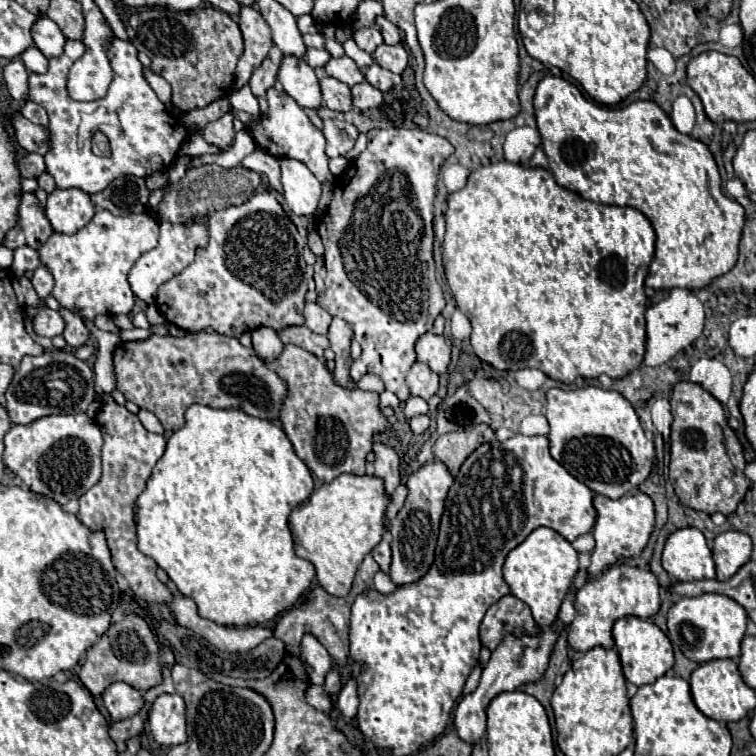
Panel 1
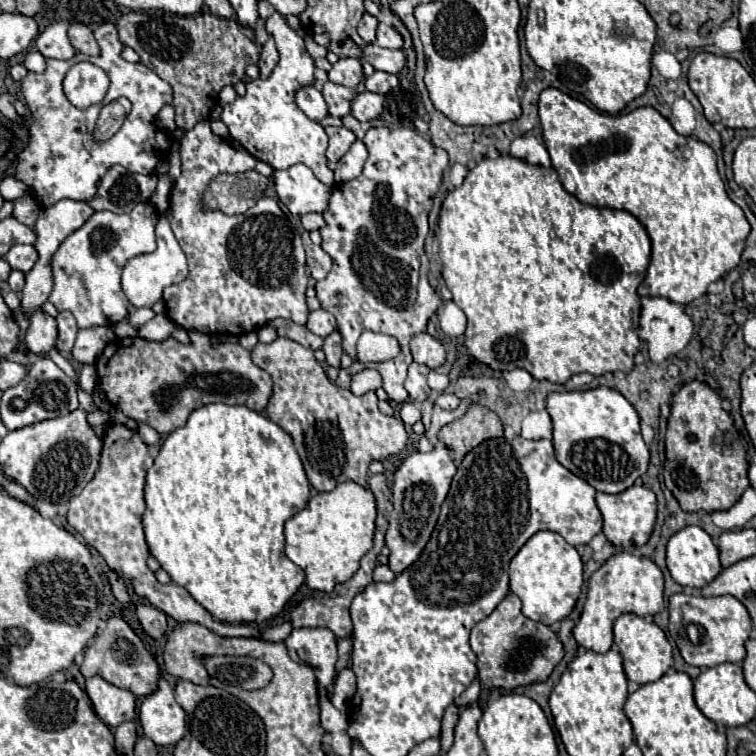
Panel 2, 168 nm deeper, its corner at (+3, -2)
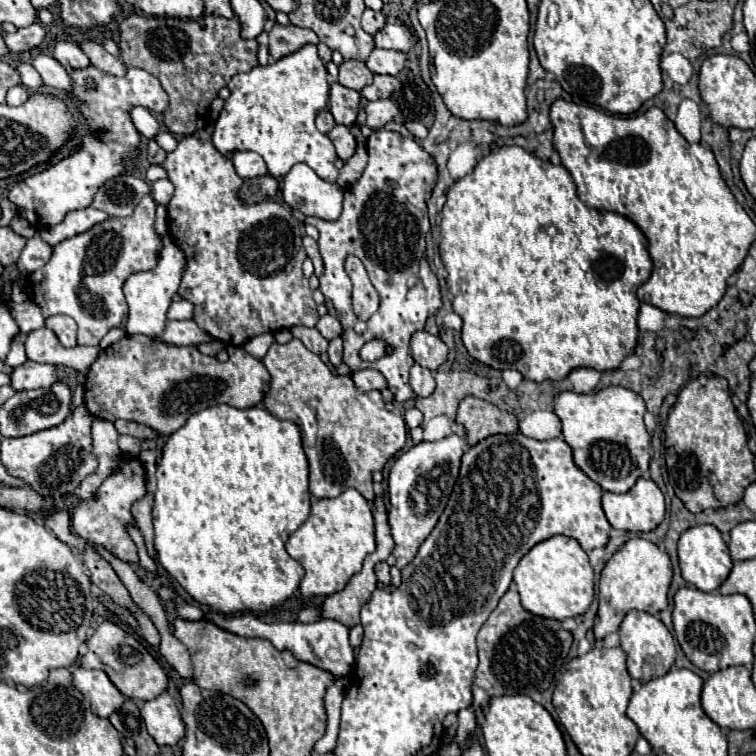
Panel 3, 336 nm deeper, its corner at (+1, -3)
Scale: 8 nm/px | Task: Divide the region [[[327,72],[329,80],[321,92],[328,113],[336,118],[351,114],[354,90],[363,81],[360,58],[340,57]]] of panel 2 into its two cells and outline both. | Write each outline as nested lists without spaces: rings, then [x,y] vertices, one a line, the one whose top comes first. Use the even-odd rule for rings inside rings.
[[[340,57],[327,72],[328,78],[332,83],[344,85],[344,87],[349,87],[353,90],[363,81],[360,58]]]
[[[330,80],[323,85],[321,90],[326,100],[327,111],[332,117],[344,117],[351,114],[351,102],[353,102],[354,90],[344,85],[332,83]]]

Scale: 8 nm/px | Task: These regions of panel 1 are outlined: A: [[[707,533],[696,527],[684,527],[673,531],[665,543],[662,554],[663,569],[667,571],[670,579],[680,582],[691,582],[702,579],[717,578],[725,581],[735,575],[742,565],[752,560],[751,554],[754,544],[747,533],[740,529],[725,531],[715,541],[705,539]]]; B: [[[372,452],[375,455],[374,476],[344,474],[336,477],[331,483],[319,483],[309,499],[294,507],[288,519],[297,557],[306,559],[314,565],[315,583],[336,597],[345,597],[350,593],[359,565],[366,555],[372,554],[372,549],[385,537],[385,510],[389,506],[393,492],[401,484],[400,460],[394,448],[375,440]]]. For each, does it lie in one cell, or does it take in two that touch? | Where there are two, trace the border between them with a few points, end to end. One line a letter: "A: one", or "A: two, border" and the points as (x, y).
A: two, border (710, 541), (712, 559), (716, 577)
B: two, border (374, 476), (377, 476), (382, 481), (384, 492), (390, 497)

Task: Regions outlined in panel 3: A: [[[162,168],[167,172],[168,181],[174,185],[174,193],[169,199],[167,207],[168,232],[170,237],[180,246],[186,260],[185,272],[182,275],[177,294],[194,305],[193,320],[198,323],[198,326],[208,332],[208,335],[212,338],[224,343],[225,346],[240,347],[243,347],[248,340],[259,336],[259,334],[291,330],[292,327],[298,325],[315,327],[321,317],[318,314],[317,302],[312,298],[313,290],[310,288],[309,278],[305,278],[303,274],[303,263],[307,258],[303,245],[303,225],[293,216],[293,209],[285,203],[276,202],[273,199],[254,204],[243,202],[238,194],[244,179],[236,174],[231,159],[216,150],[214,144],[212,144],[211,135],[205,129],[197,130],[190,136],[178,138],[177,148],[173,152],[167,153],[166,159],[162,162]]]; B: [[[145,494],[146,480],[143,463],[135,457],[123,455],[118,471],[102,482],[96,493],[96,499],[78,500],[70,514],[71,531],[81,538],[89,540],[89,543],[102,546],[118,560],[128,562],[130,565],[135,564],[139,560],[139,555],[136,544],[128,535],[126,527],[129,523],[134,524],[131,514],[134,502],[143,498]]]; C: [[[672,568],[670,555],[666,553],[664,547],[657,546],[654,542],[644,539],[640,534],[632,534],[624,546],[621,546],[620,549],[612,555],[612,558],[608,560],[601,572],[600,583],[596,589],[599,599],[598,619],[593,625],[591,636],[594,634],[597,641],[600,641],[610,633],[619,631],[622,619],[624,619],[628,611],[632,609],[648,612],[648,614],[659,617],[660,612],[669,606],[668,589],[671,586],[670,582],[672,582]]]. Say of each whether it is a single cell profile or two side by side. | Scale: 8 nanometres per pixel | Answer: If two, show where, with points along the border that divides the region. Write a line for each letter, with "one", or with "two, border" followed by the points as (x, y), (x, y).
A: one
B: one
C: one

